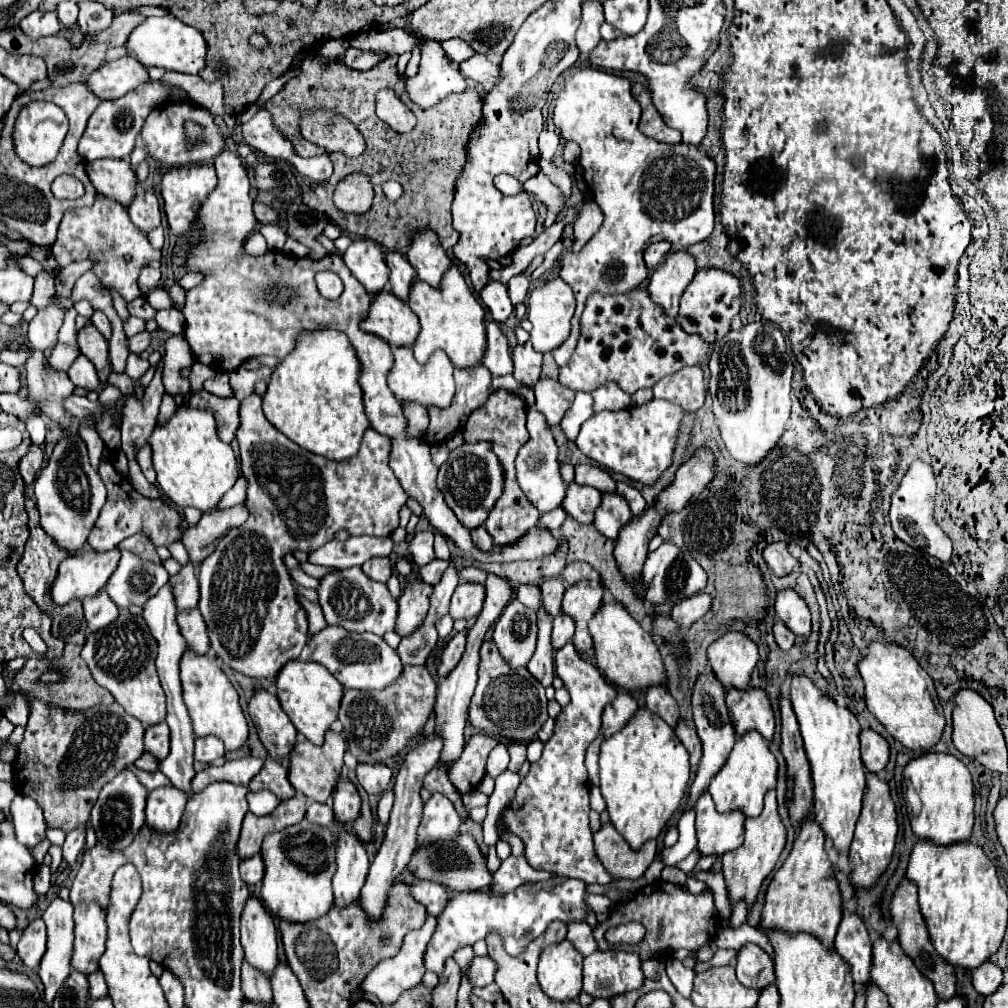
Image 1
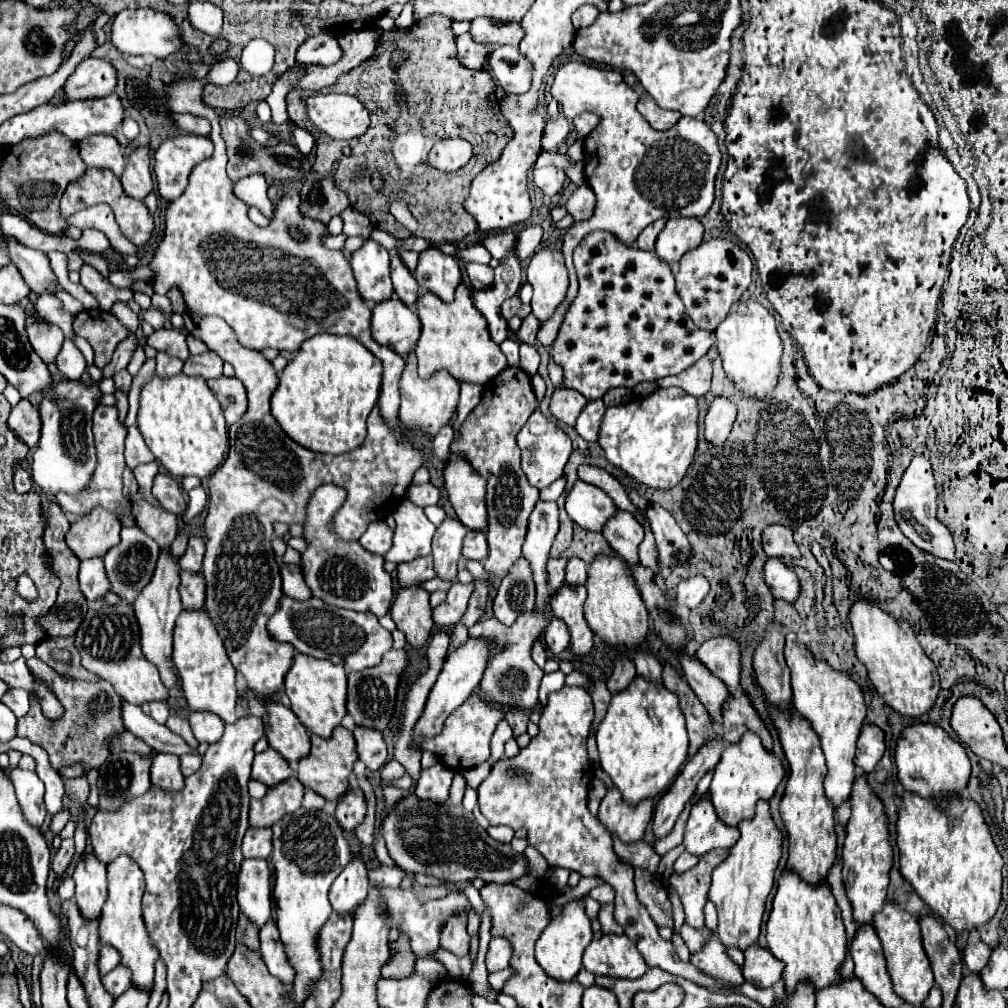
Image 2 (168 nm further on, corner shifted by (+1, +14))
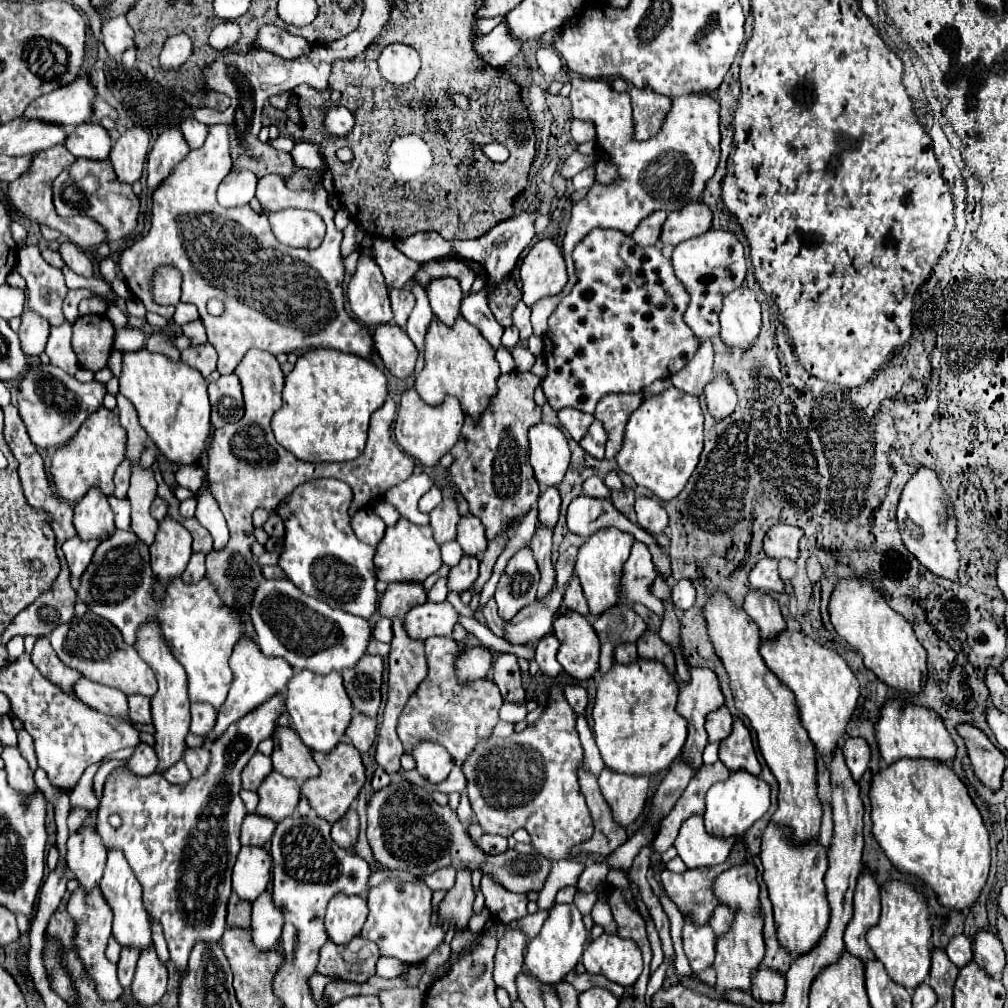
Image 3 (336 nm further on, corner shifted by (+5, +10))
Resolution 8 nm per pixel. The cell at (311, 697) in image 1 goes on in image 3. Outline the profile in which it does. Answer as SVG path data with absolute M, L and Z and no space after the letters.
M304 669L290 677L286 693L288 693L288 713L304 745L312 751L330 753L346 735L346 729L352 721L352 703L344 691L342 675L340 673L316 675Z

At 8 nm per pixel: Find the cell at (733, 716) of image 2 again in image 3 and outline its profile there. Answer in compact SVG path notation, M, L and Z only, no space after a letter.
M740 719L734 721L732 733L720 743L720 761L730 771L748 771L752 775L760 775L760 763L754 753L750 731L744 727Z

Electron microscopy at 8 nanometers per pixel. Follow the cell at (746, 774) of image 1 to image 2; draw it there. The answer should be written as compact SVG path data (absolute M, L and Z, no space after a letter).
M752 731L742 737L738 743L730 743L726 751L722 753L720 763L714 769L712 785L710 785L710 795L714 809L718 817L726 825L738 825L742 819L750 819L754 815L754 807L758 799L770 799L778 787L778 783L784 777L784 767L780 759L764 749L760 737L756 737Z

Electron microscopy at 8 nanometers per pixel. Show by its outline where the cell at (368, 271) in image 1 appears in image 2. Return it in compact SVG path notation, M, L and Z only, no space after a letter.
M372 239L364 241L364 245L352 253L350 263L364 301L380 303L392 297L390 255L380 243Z

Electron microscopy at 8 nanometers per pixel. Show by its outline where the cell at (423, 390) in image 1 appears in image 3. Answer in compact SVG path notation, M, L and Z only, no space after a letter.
M408 389L402 395L394 435L398 445L404 449L404 453L408 453L424 467L434 467L446 453L450 453L452 445L456 445L462 425L464 425L464 413L460 409L460 403L454 397L446 397L442 405L430 407L430 405L424 405L424 401L414 389Z

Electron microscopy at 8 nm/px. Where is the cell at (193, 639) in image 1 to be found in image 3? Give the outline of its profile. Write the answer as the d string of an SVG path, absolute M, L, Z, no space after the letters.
M192 553L188 565L186 565L184 573L182 573L182 579L184 579L186 583L196 583L196 581L200 581L200 579L204 577L204 573L206 573L204 559L206 559L204 553Z

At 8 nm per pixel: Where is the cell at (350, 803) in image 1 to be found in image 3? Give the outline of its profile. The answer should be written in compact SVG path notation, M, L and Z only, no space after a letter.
M348 809L348 813L332 825L332 839L346 851L356 843L356 839L358 839L358 813L354 809Z

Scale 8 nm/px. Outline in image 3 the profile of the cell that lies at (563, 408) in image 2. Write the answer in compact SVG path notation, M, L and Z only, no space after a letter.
M562 409L558 413L558 419L564 425L564 429L572 435L572 439L580 441L584 437L584 433L588 431L588 425L594 421L594 415L586 415L576 409Z

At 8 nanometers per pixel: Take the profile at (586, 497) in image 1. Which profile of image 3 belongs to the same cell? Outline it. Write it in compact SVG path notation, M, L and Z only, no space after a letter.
M580 495L568 505L566 517L568 517L568 529L580 535L582 539L588 539L592 533L596 533L602 527L618 527L632 533L638 541L642 541L648 547L653 562L665 582L671 578L670 558L658 548L656 539L638 525L630 523L622 513L614 509L614 505L608 499L594 499L588 495Z

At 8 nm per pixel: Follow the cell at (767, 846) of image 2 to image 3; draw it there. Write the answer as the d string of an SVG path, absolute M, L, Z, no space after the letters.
M738 865L734 869L728 869L726 873L720 873L714 881L714 893L720 903L726 903L734 909L738 909L736 919L732 923L732 929L718 939L716 943L716 993L720 999L726 999L728 989L740 989L750 991L750 975L752 971L760 969L760 963L766 953L766 945L762 939L762 917L758 915L758 881L756 881L756 867L754 865Z

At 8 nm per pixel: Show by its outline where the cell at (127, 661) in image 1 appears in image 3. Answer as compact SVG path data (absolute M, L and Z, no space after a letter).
M84 613L82 617L74 617L72 621L58 625L50 633L50 643L68 667L80 671L84 677L96 683L116 687L126 695L140 693L152 697L156 693L156 677L150 665L140 659L140 655L130 645L122 641L120 631L112 623L102 617L96 617L94 613Z

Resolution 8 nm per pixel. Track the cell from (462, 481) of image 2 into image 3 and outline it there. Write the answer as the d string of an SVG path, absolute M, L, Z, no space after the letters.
M474 515L462 517L460 523L458 523L456 541L460 543L460 547L462 547L462 551L466 555L478 557L488 545L488 539L486 539L486 533L484 533L484 525L480 523L480 519L474 517Z

